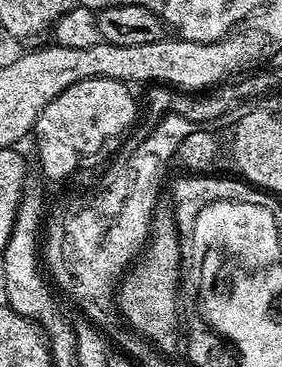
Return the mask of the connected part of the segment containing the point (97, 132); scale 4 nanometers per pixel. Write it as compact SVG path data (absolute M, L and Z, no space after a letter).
M86 79L85 81L77 81L73 85L69 85L69 89L65 89L53 101L49 101L49 105L45 105L45 109L37 117L35 129L33 132L33 140L35 139L35 151L39 154L39 167L43 170L43 175L47 179L67 179L90 155L95 155L98 151L103 151L107 147L107 143L111 143L131 122L135 119L135 99L131 96L132 88L128 84L122 83L119 79Z

